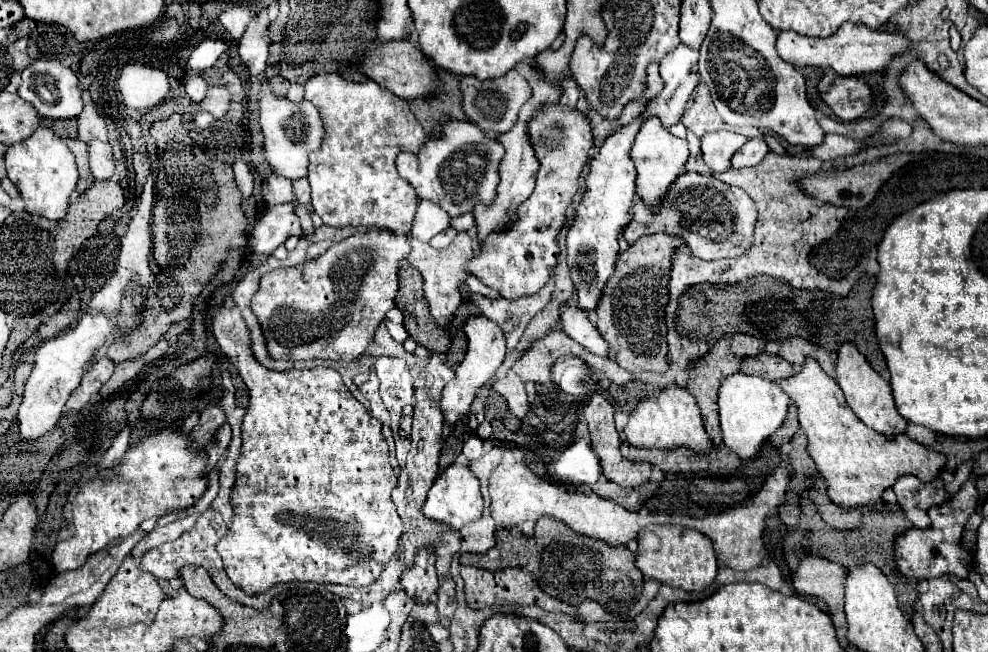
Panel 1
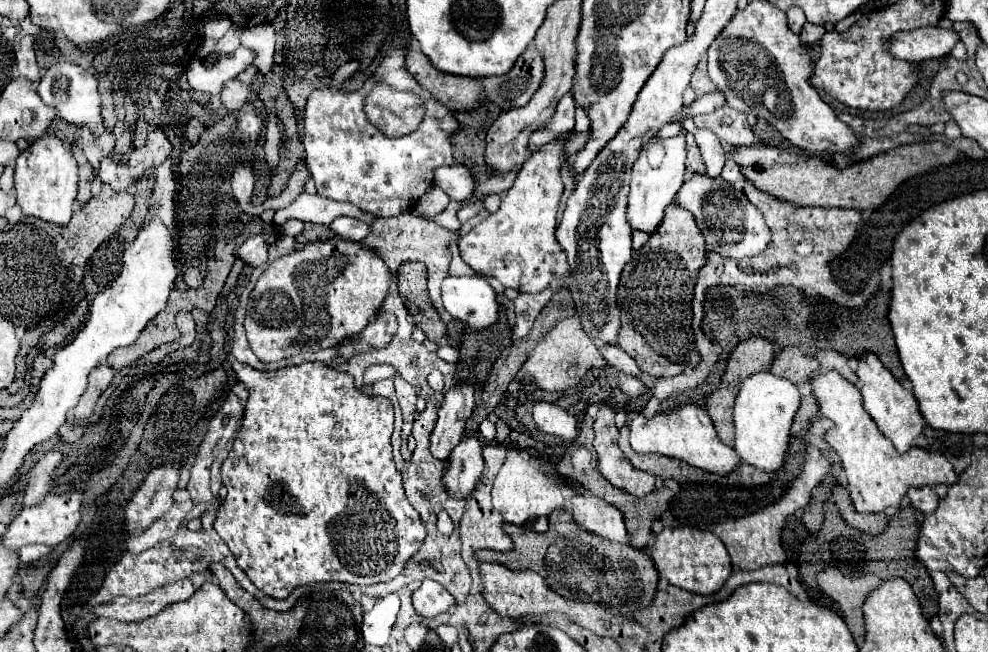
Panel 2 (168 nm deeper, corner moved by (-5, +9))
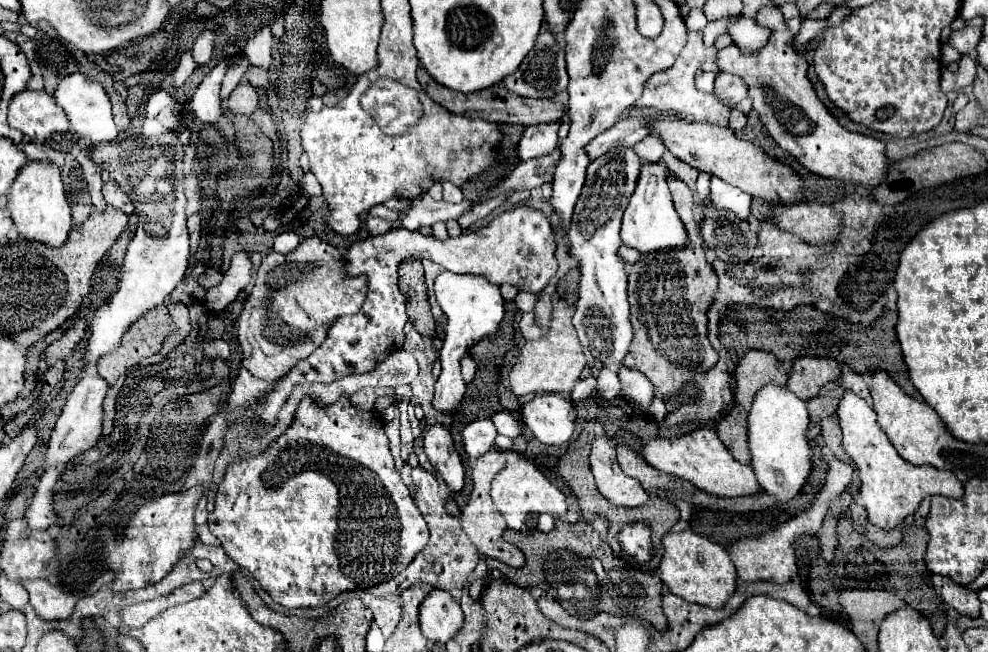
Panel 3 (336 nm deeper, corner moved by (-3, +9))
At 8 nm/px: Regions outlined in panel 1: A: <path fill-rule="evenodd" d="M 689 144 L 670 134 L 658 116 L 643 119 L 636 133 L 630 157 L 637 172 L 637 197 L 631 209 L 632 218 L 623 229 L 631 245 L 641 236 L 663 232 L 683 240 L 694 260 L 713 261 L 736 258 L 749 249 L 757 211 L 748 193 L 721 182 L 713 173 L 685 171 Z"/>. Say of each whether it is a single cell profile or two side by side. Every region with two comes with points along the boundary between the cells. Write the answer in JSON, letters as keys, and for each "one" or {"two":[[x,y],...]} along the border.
{"A":{"two":[[685,171],[670,184],[655,206],[637,197]]}}

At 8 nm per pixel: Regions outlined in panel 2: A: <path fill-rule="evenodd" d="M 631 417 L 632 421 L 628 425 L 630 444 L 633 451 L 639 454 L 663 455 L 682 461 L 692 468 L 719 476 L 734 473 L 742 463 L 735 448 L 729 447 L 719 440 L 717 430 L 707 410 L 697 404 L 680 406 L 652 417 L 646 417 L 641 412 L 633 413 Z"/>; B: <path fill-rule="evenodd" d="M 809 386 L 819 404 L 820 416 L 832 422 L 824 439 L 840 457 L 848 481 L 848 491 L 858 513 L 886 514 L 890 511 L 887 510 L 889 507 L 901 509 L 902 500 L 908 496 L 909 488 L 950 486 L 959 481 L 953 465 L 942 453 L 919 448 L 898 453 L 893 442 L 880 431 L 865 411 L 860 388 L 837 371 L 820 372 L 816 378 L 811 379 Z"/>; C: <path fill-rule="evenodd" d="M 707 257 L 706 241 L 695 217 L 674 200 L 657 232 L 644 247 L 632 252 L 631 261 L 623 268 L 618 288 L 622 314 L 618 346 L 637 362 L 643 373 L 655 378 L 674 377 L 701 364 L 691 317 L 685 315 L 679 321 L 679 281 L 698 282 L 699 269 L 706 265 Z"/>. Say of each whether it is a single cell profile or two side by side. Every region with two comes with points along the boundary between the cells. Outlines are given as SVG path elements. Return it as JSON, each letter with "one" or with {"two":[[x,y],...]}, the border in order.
{"A":"one","B":"one","C":"one"}

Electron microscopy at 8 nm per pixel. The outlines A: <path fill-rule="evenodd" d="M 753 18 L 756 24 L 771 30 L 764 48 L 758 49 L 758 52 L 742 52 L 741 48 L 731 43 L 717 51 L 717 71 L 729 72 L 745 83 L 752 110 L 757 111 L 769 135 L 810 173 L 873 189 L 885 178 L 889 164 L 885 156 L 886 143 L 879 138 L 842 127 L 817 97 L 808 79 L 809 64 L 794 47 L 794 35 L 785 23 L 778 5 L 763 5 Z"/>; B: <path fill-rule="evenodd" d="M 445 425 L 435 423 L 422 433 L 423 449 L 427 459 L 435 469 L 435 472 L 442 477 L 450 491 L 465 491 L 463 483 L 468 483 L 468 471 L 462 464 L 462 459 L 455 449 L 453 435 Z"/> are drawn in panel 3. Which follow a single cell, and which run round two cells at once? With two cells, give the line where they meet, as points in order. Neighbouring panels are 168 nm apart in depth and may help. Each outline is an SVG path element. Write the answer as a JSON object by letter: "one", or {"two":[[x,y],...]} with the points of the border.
{"A":"one","B":"one"}

